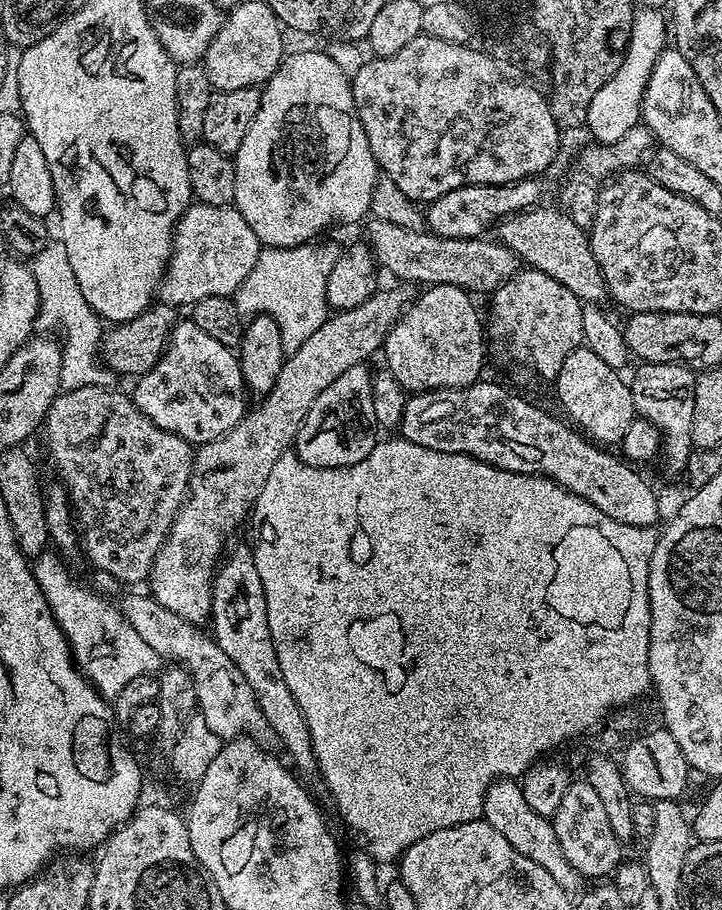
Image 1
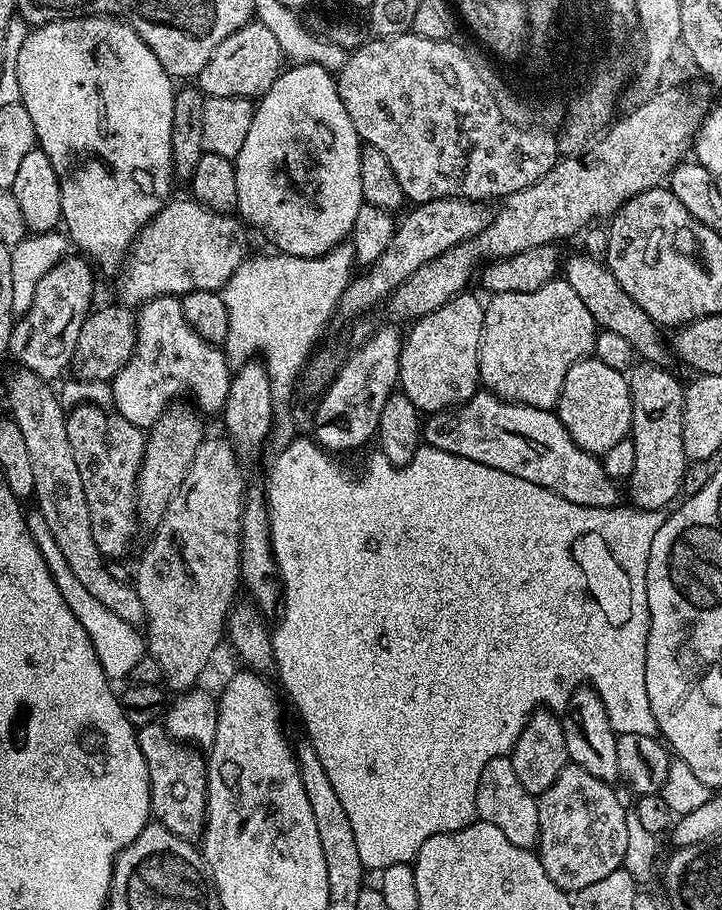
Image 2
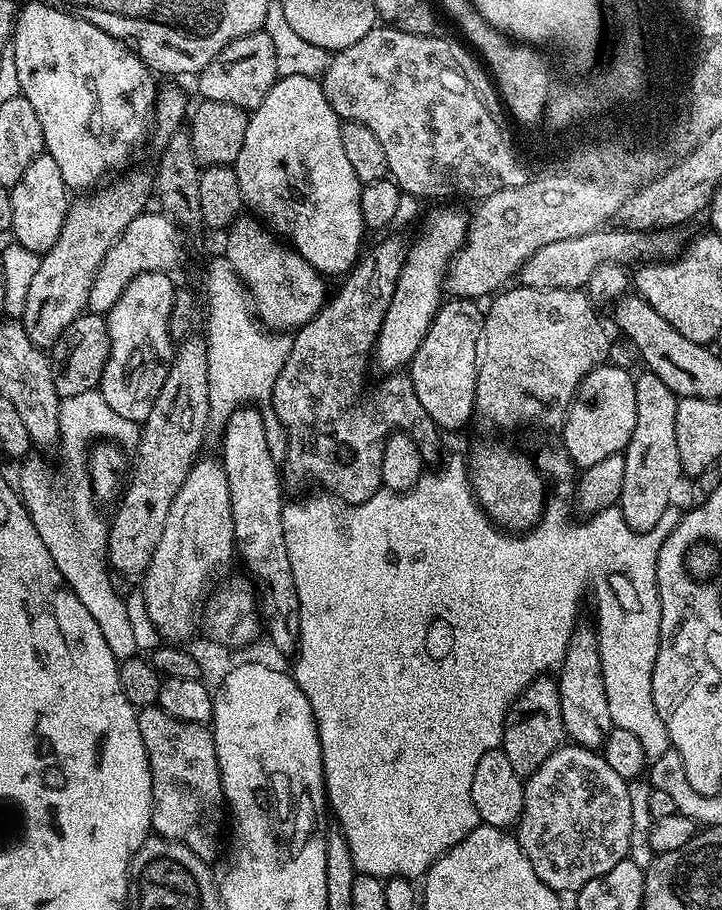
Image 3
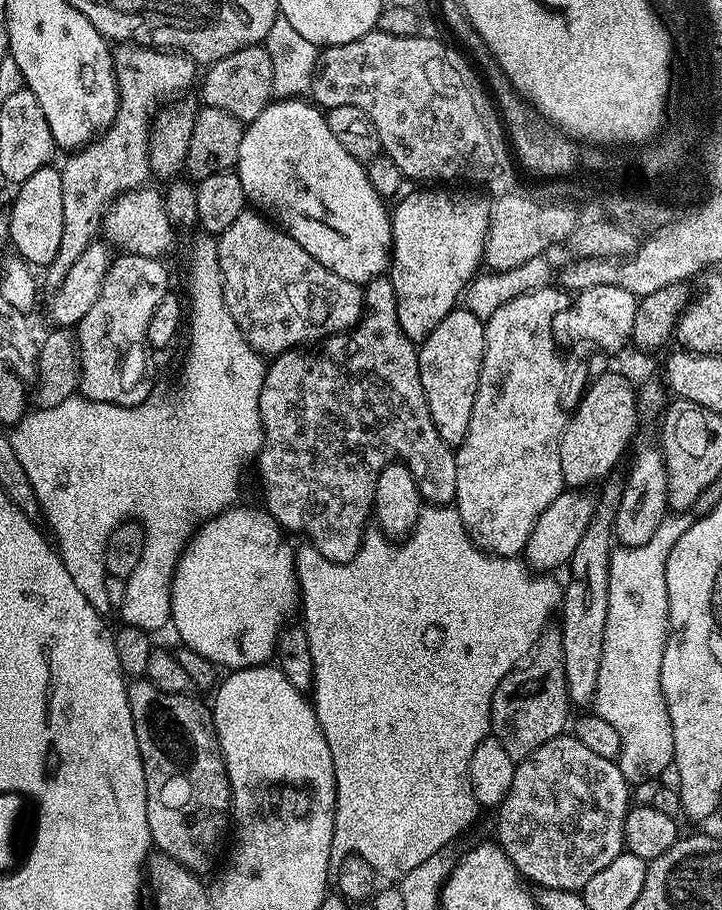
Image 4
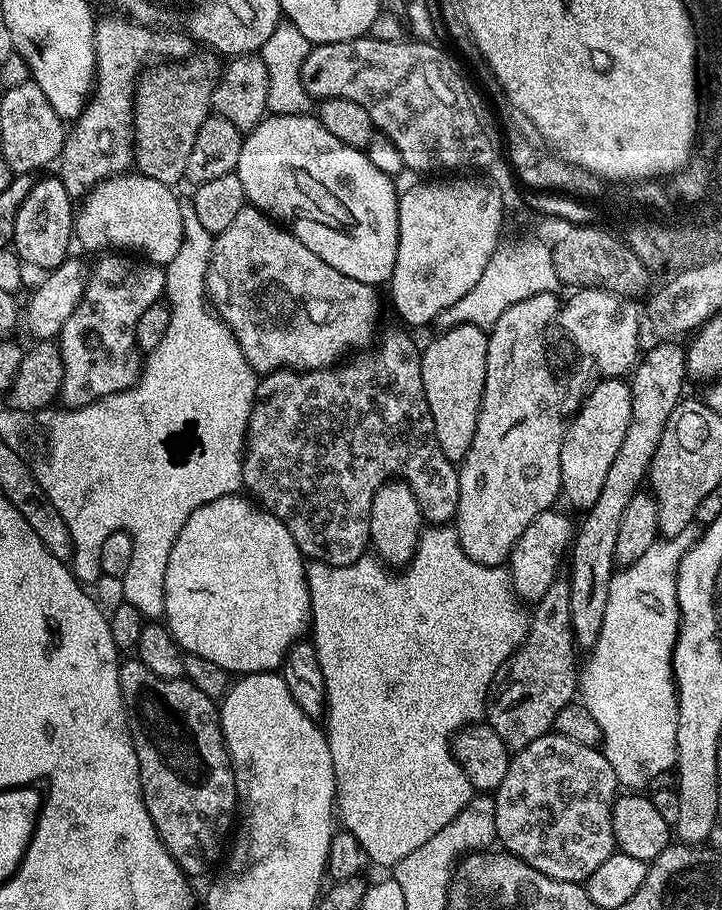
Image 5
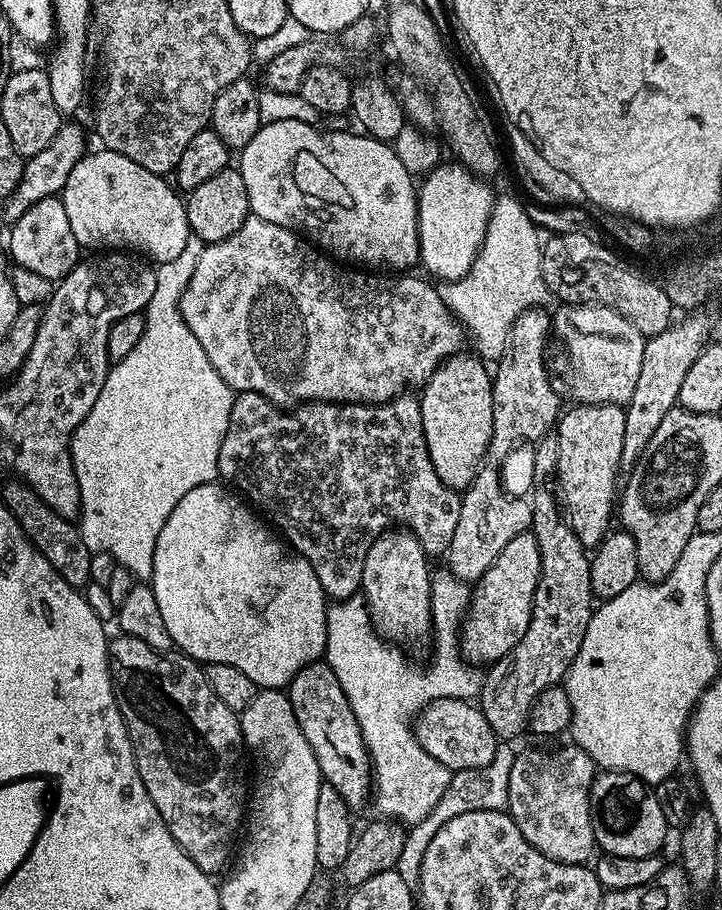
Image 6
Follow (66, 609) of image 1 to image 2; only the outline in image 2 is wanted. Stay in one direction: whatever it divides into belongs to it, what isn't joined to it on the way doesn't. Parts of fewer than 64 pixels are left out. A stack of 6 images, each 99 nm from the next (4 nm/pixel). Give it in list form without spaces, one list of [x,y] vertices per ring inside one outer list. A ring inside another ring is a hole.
[[[38,510],[29,511],[26,519],[30,534],[46,562],[48,572],[58,586],[58,594],[62,594],[62,598],[66,598],[66,606],[70,606],[74,618],[78,618],[78,622],[82,622],[82,626],[94,646],[94,654],[98,654],[98,662],[102,662],[102,670],[109,678],[127,677],[128,672],[134,670],[134,662],[138,662],[140,657],[145,655],[145,637],[141,633],[139,636],[136,633],[139,631],[133,625],[122,622],[122,618],[118,618],[118,614],[106,610],[106,606],[102,606],[102,602],[98,602],[98,598],[94,598],[94,594],[90,594],[90,590],[86,590],[82,586],[82,582],[78,582],[78,577],[70,570],[66,558],[62,558],[62,550],[54,542],[54,537],[50,534],[50,526],[46,526],[46,518],[42,518],[42,514]]]

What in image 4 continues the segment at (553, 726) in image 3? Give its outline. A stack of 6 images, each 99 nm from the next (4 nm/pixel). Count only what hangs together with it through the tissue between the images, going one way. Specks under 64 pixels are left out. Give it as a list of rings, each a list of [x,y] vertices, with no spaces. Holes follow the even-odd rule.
[[[559,631],[540,633],[536,647],[526,662],[512,669],[494,690],[492,699],[492,732],[502,741],[506,754],[514,761],[526,759],[547,740],[554,739],[569,727],[570,701],[566,690],[566,666],[562,658],[562,638]]]

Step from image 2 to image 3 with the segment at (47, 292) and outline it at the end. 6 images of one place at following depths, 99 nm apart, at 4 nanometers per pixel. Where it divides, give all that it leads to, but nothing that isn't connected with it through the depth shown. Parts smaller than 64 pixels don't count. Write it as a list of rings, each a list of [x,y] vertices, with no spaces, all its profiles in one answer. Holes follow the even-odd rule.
[[[151,171],[132,172],[113,184],[107,184],[92,194],[97,196],[80,200],[77,204],[76,201],[69,203],[58,242],[54,242],[50,251],[40,256],[38,270],[34,270],[34,278],[28,280],[22,305],[22,323],[30,342],[38,348],[55,349],[66,326],[70,326],[74,318],[84,315],[90,286],[98,274],[98,266],[106,258],[106,250],[110,250],[126,226],[130,226],[130,222],[134,222],[134,218],[149,207],[148,199],[151,201],[154,196],[154,176]]]

